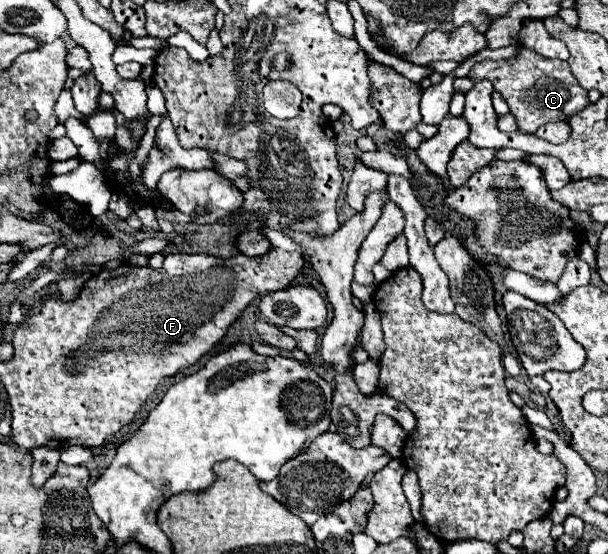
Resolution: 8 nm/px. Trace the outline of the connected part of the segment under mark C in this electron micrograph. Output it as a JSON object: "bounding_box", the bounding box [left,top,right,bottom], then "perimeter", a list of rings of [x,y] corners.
{"bounding_box":[468,45,590,133],"perimeter":[[[518,45],[518,55],[512,59],[484,59],[476,63],[468,77],[474,83],[488,79],[494,85],[494,89],[508,103],[510,113],[516,117],[518,129],[522,133],[536,133],[538,127],[550,121],[568,121],[570,115],[580,113],[590,105],[588,93],[578,85],[578,79],[570,73],[566,61],[538,57],[538,53],[526,49],[524,45]]]}

